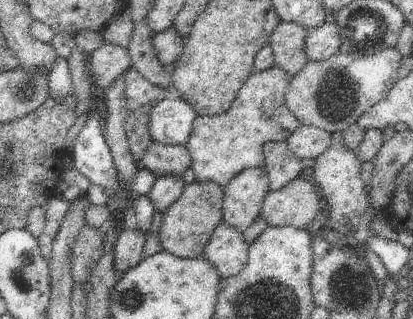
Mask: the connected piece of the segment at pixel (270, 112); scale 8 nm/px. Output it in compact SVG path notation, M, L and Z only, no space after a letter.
M273 65L269 71L251 75L247 79L247 83L241 86L235 101L227 111L214 116L197 116L195 118L193 133L185 146L190 153L190 168L195 172L197 182L204 184L213 182L224 188L243 170L263 167L265 163L263 146L265 143L271 140L288 140L291 137L291 134L302 125L286 106L286 89L291 80L292 77L286 71Z

